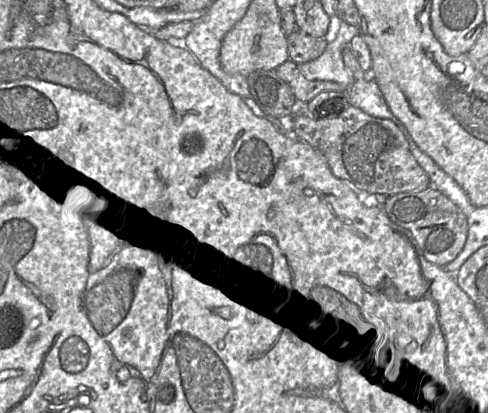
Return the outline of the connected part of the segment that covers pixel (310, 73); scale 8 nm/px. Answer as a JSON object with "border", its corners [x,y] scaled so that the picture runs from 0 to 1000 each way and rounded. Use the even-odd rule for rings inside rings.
{"border":[[[699,51],[691,87],[670,107],[664,126],[650,143],[611,157],[617,177],[635,196],[680,196],[715,213],[727,196],[721,174],[701,143],[701,121],[736,80],[736,65]]]}

